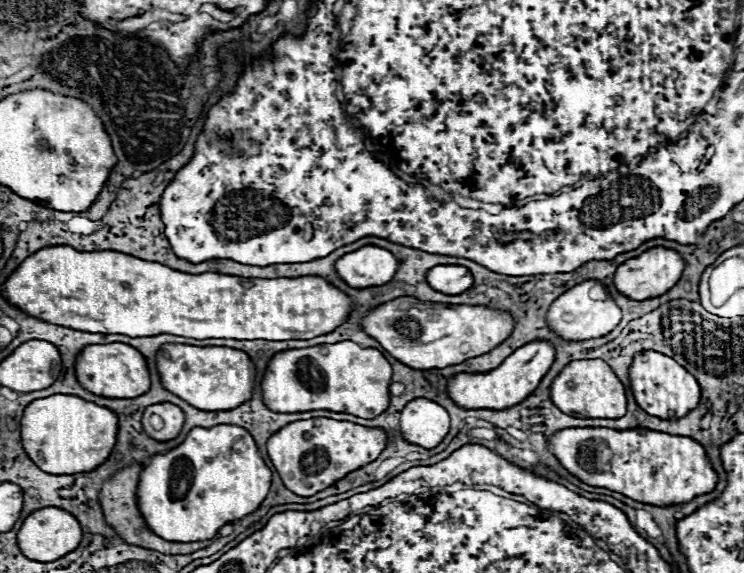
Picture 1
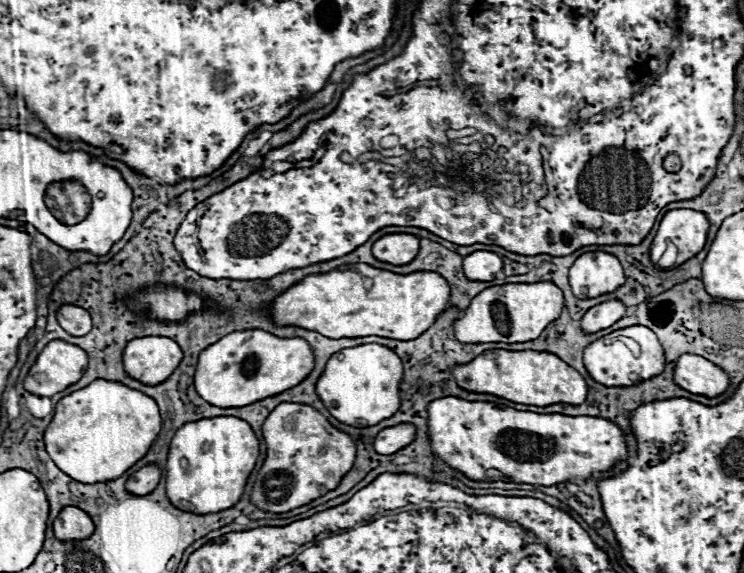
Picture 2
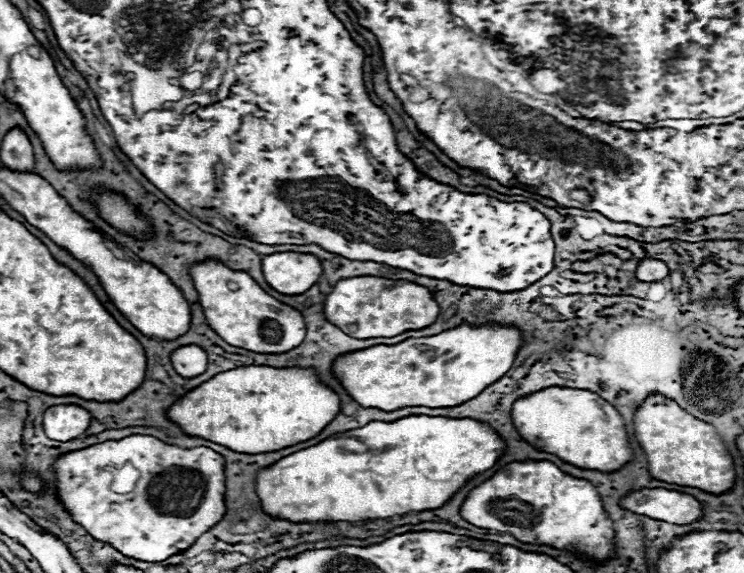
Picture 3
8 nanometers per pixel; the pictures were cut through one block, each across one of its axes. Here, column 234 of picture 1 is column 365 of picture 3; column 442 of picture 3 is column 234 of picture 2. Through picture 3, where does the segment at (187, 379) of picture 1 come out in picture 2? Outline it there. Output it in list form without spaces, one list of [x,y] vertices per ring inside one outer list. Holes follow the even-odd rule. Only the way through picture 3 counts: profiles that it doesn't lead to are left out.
[[[242,330],[242,332],[230,332],[218,342],[210,344],[198,360],[196,374],[194,374],[194,386],[196,392],[208,400],[212,406],[218,408],[240,408],[254,404],[256,400],[264,400],[264,396],[276,396],[288,388],[294,388],[300,384],[314,368],[314,352],[312,346],[304,338],[280,338],[264,330]]]

